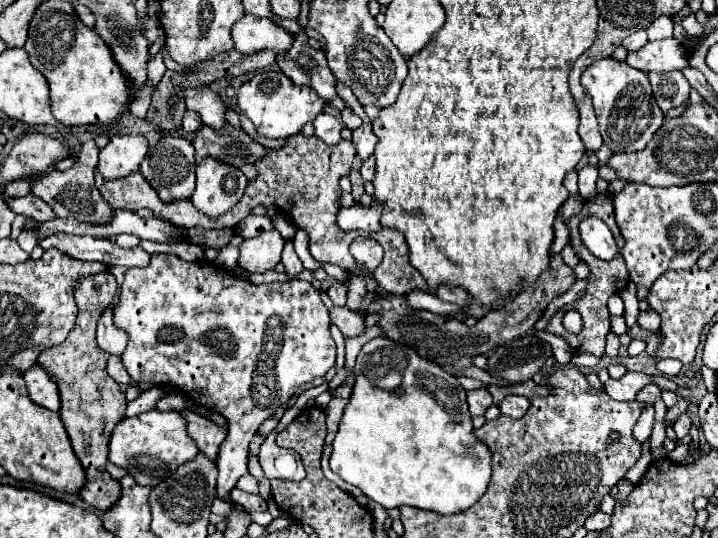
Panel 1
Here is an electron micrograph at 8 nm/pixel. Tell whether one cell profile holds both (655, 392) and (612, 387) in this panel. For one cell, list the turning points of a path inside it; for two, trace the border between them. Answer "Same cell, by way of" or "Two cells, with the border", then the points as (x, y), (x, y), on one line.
Two cells, with the border (636, 400), (637, 393), (639, 393), (639, 391), (641, 391), (641, 389), (643, 389), (645, 385), (648, 385), (652, 382)

